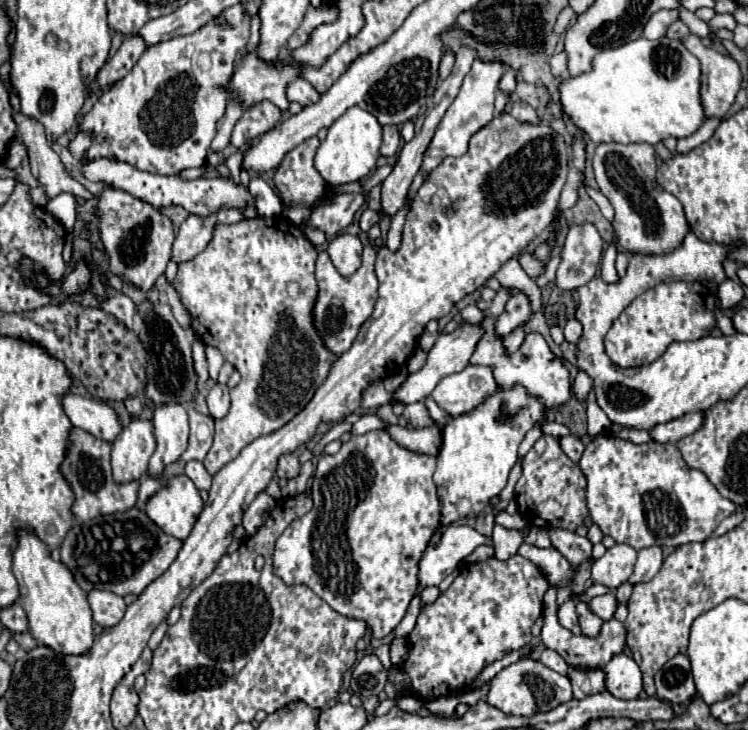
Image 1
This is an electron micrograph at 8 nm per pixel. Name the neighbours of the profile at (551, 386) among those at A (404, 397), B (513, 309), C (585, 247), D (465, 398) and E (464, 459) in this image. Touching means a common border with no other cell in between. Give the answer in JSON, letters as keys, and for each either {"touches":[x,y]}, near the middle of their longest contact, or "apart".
{"A":{"touches":[477,342]},"B":{"touches":[495,329]},"C":"apart","D":{"touches":[491,371]},"E":{"touches":[526,392]}}

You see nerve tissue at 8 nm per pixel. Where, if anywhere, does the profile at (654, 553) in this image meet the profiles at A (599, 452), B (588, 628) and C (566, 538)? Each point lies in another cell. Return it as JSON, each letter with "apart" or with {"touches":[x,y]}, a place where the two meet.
{"A":{"touches":[649,546]},"B":"apart","C":"apart"}

